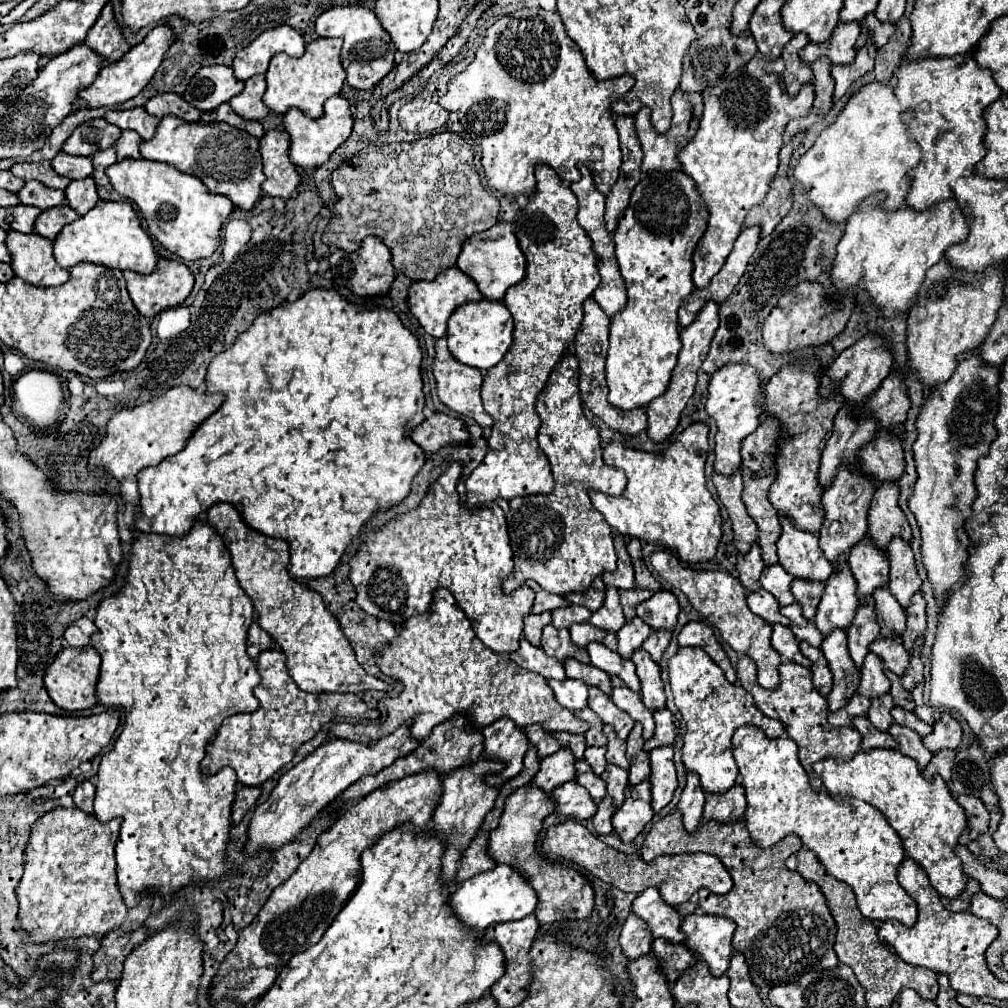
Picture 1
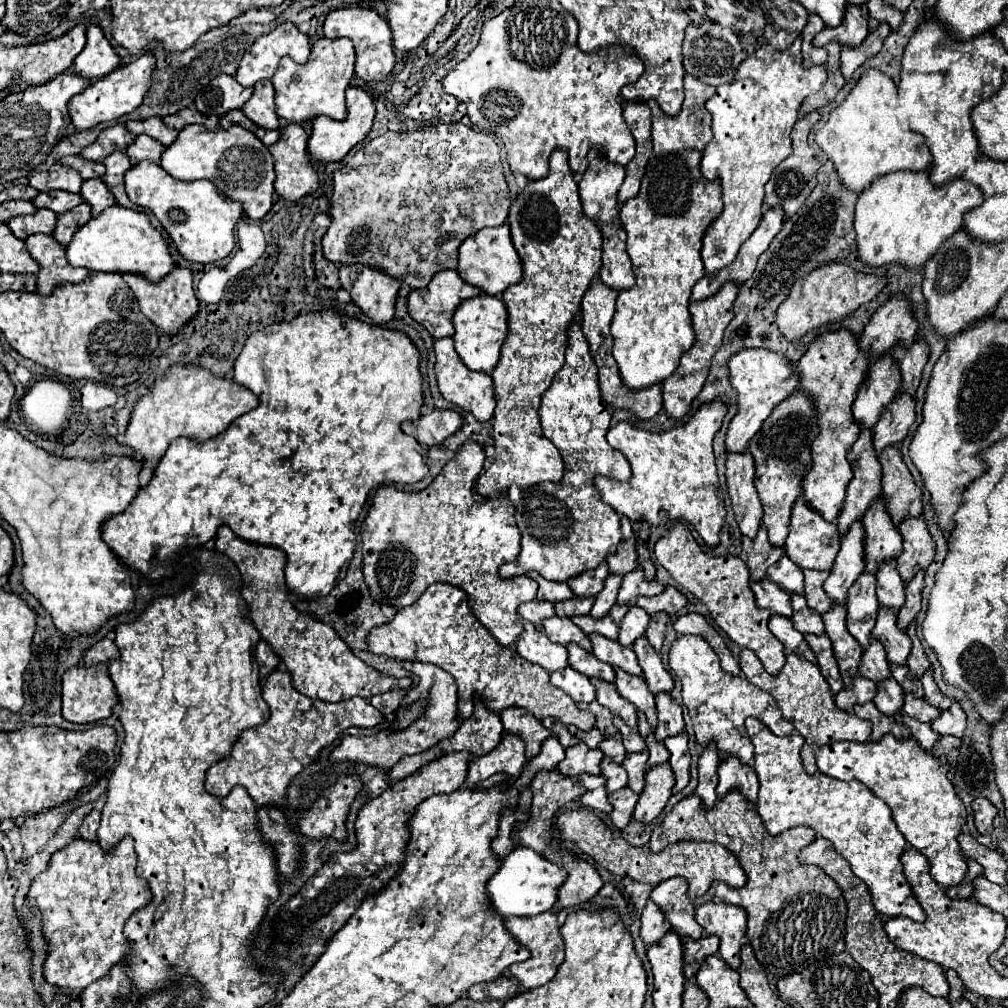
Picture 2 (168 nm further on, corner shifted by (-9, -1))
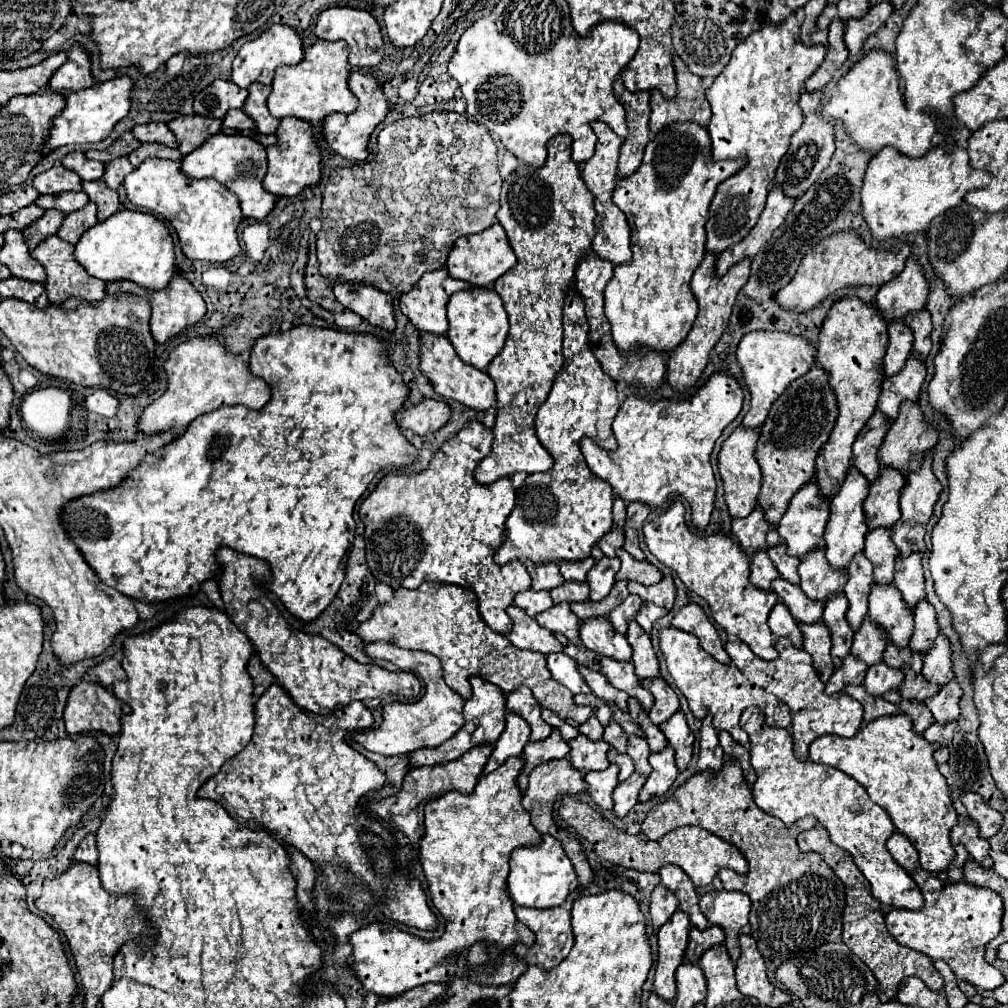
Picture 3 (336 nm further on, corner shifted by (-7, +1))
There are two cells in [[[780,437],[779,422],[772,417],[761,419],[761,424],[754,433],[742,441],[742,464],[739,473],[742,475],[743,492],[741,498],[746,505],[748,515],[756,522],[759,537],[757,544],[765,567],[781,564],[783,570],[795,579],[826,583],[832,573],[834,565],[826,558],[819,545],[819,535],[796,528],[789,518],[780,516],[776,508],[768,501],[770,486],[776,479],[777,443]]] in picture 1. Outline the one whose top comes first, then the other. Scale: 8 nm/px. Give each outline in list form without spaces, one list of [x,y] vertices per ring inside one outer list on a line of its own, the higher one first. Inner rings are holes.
[[[772,417],[762,418],[761,424],[754,430],[754,433],[747,436],[745,441],[742,441],[742,464],[738,471],[741,473],[743,480],[741,498],[744,505],[746,505],[748,515],[752,517],[757,524],[759,531],[757,544],[760,547],[765,567],[779,564],[776,542],[778,542],[778,538],[780,538],[782,525],[779,512],[776,511],[776,508],[768,501],[770,486],[776,479],[776,456],[779,437],[780,429],[778,420]]]
[[[780,516],[782,531],[776,542],[779,563],[795,579],[826,583],[834,565],[819,545],[819,535],[796,528],[789,518]]]

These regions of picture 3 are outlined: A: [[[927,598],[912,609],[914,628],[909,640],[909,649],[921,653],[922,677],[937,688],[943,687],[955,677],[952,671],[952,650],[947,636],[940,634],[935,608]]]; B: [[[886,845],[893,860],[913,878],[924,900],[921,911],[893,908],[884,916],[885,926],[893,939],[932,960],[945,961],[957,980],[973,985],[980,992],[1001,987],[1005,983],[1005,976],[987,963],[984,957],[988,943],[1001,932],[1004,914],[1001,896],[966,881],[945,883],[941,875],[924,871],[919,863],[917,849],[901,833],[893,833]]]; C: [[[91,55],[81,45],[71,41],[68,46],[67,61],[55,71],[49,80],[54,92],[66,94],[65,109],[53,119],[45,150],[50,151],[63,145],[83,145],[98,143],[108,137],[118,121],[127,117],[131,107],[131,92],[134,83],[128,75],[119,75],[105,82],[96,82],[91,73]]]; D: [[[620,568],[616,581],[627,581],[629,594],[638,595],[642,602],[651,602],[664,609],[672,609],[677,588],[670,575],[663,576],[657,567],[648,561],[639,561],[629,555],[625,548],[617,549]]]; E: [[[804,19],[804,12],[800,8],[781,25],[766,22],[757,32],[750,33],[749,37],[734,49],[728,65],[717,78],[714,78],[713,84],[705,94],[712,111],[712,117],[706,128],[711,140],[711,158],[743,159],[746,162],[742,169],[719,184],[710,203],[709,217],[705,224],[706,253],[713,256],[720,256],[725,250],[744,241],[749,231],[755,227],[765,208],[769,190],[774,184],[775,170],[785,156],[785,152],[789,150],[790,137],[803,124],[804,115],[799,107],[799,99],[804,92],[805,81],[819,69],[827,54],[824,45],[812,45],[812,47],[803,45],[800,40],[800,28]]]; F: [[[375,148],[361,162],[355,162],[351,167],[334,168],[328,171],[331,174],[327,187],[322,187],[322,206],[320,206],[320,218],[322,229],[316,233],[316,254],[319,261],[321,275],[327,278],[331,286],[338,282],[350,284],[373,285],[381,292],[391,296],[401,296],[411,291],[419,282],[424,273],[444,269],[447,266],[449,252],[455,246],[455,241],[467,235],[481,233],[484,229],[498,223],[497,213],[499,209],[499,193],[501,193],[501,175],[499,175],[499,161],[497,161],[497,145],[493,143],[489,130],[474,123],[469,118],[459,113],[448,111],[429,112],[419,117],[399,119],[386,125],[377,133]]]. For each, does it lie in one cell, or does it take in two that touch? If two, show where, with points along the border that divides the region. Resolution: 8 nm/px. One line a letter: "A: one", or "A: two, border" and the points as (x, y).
A: two, border (940, 634), (934, 640), (932, 647), (922, 656)
B: one
C: two, border (96, 82), (88, 87), (65, 93)
D: two, border (664, 576), (654, 584), (649, 585), (634, 580), (628, 582)
E: one
F: one

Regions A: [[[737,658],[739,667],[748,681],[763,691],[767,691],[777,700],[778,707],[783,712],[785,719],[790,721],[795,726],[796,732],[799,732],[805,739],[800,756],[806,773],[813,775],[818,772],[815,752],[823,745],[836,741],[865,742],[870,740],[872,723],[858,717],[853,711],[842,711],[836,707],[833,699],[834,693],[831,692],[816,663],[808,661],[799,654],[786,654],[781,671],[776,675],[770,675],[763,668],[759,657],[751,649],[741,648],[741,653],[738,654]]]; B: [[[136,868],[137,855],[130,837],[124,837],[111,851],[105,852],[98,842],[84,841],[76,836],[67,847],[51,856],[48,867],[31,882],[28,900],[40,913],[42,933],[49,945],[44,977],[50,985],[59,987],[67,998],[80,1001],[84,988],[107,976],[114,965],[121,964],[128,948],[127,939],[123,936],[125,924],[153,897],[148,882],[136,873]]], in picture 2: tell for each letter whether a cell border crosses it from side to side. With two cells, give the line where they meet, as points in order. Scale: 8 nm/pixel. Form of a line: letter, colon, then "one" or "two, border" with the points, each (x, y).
A: one
B: one

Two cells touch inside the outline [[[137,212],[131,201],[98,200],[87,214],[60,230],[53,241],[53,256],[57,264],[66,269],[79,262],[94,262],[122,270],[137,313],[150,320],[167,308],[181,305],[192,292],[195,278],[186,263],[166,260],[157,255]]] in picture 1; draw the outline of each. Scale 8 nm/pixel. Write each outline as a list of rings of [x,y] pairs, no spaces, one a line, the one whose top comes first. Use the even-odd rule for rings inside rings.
[[[98,200],[87,214],[66,224],[56,236],[53,241],[53,256],[57,264],[69,269],[79,262],[94,262],[122,271],[150,274],[160,257],[149,233],[142,228],[137,212],[131,201]]]
[[[159,258],[150,274],[141,274],[130,270],[123,271],[128,294],[137,313],[146,319],[152,319],[167,308],[181,305],[188,298],[194,287],[194,276],[186,263],[166,258]]]

